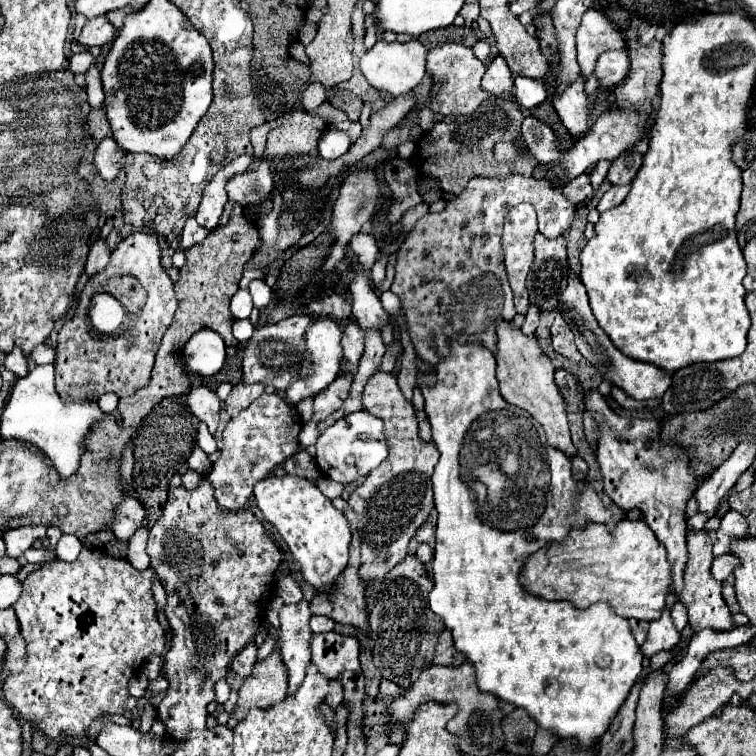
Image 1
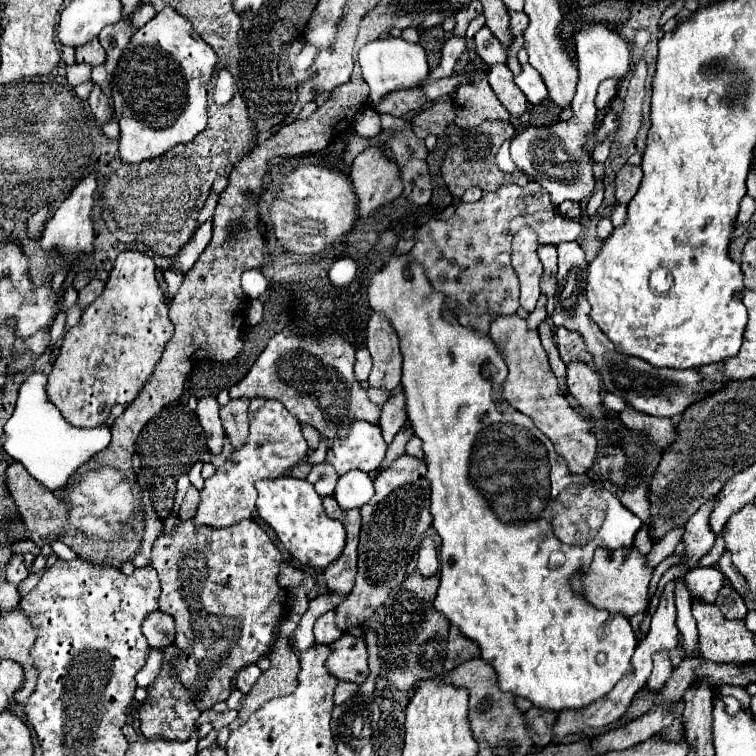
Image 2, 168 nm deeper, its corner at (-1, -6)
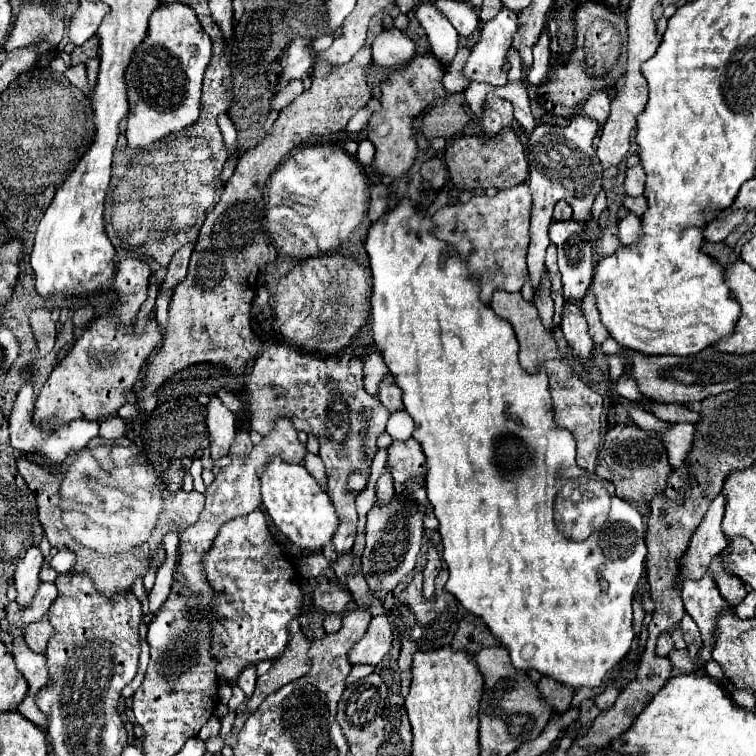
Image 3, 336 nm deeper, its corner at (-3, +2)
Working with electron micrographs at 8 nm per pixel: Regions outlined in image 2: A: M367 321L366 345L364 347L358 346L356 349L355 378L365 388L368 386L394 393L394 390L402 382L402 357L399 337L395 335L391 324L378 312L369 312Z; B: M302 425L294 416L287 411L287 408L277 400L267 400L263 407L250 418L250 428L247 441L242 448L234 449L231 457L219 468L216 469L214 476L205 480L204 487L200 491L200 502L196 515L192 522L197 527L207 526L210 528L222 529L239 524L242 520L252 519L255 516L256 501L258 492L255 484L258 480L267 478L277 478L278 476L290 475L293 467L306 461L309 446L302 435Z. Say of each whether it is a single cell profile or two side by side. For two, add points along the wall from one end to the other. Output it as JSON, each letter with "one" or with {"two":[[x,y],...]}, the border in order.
{"A":{"two":[[366,346],[372,364],[366,380],[367,385]]},"B":"one"}

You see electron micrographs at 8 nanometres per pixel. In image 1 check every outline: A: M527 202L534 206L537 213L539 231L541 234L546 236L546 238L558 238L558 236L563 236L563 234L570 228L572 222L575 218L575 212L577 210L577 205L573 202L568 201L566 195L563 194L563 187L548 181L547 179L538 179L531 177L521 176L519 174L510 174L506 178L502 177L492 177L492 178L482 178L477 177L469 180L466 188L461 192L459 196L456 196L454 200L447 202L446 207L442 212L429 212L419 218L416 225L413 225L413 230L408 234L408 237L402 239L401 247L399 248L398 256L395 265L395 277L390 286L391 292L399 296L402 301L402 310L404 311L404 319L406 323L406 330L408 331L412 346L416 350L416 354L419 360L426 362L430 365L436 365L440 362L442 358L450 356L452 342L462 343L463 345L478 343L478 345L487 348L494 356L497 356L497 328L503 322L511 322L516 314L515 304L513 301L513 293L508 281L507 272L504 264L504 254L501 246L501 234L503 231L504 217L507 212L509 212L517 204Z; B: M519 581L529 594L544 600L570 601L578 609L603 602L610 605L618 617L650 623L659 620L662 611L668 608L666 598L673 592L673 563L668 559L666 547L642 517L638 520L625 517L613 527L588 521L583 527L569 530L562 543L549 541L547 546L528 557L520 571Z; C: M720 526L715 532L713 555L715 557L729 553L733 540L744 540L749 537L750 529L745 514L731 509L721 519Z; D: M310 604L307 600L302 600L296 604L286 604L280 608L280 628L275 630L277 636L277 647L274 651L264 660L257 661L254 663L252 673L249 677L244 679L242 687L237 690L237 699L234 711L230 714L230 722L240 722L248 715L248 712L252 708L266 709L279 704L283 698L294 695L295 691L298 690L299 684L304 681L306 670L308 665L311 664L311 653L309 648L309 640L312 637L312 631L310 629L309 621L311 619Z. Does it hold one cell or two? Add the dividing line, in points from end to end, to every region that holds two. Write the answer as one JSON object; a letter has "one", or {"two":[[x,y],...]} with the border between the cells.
{"A":"one","B":"one","C":"one","D":{"two":[[276,648],[286,670],[287,695]]}}

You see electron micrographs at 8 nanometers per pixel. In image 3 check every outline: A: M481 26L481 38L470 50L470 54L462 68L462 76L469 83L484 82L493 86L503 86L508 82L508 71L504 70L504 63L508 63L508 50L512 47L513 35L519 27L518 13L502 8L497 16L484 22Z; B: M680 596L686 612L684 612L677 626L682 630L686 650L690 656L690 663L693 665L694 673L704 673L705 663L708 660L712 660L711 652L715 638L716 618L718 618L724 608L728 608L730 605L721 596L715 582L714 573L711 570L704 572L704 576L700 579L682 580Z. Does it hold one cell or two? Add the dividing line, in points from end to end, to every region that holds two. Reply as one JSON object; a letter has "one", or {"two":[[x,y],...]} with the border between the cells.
{"A":"one","B":{"two":[[687,611],[700,632],[703,644],[701,658],[705,662]]}}

